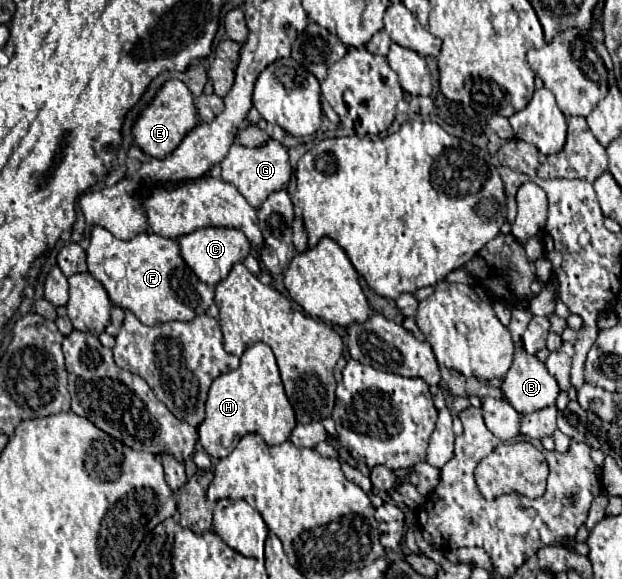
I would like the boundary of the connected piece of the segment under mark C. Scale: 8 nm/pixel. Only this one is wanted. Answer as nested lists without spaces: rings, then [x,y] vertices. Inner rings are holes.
[[[201,228],[187,236],[181,236],[179,246],[181,246],[181,256],[185,258],[187,266],[207,286],[219,284],[229,274],[233,264],[243,262],[245,256],[251,252],[251,246],[249,246],[249,240],[245,238],[245,234],[235,228]]]

